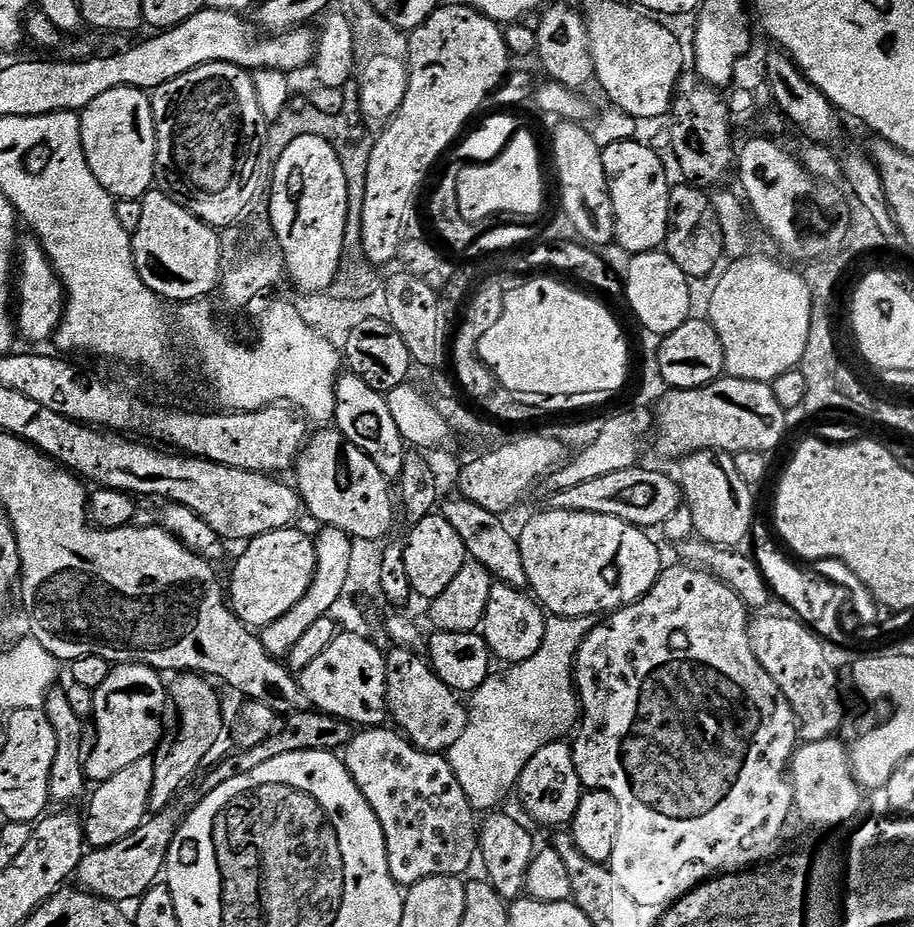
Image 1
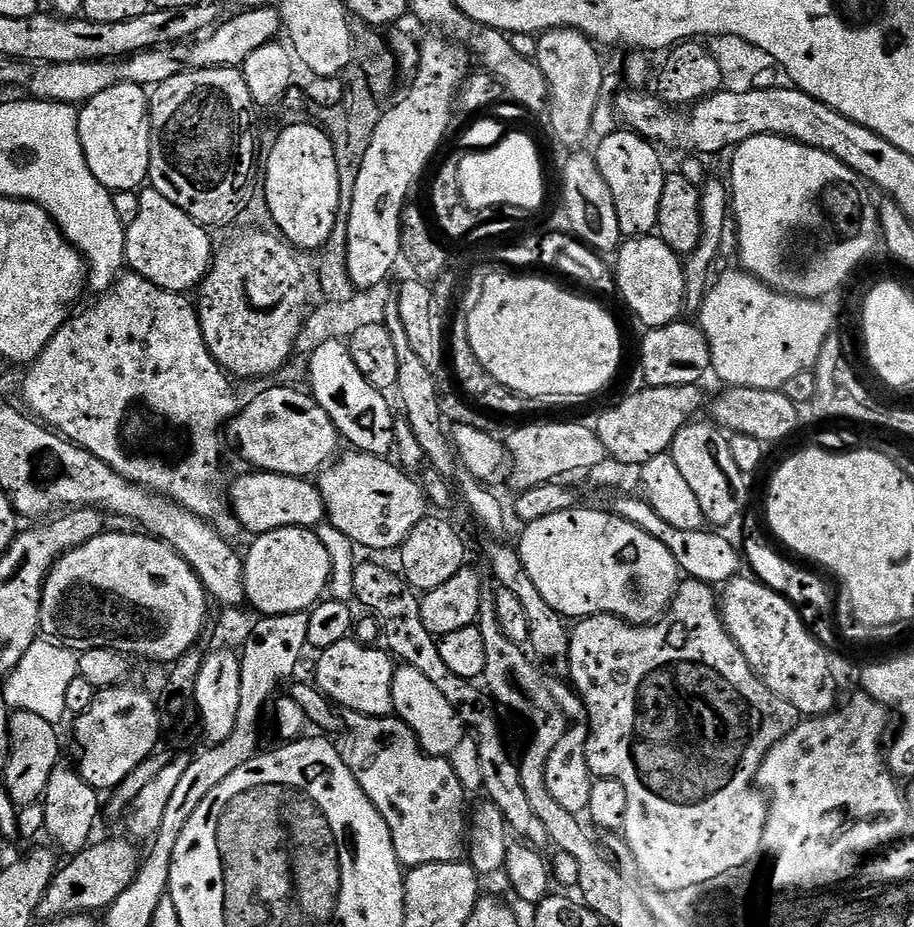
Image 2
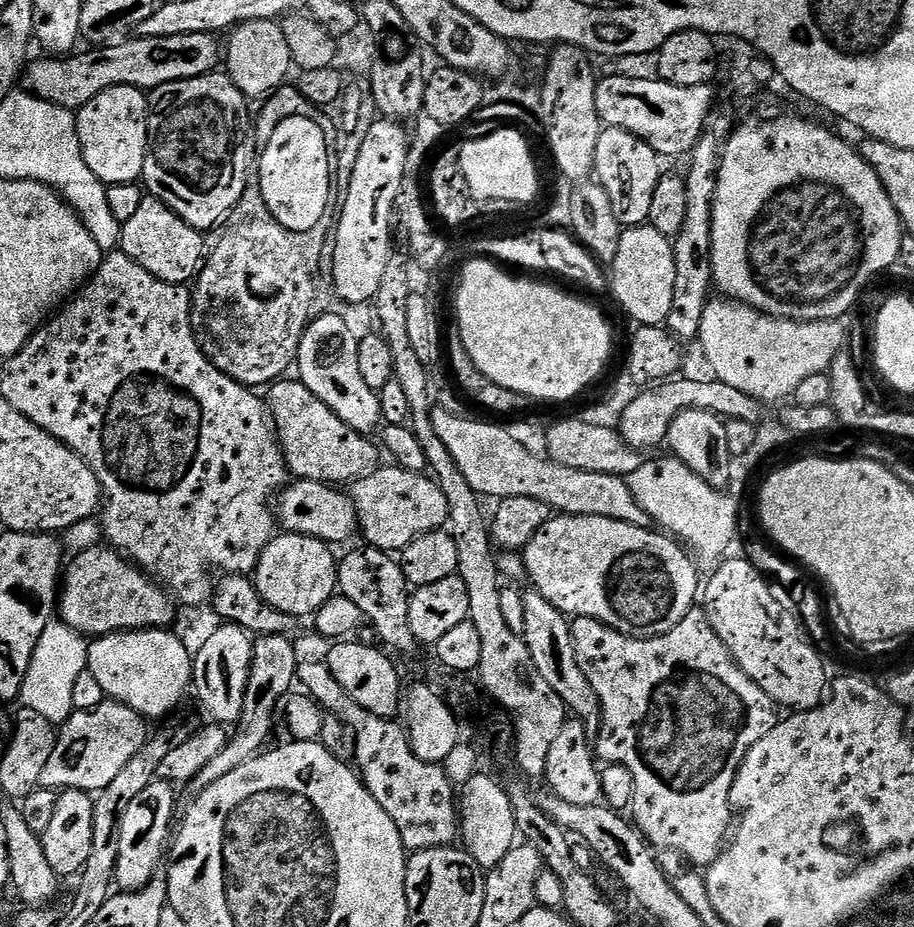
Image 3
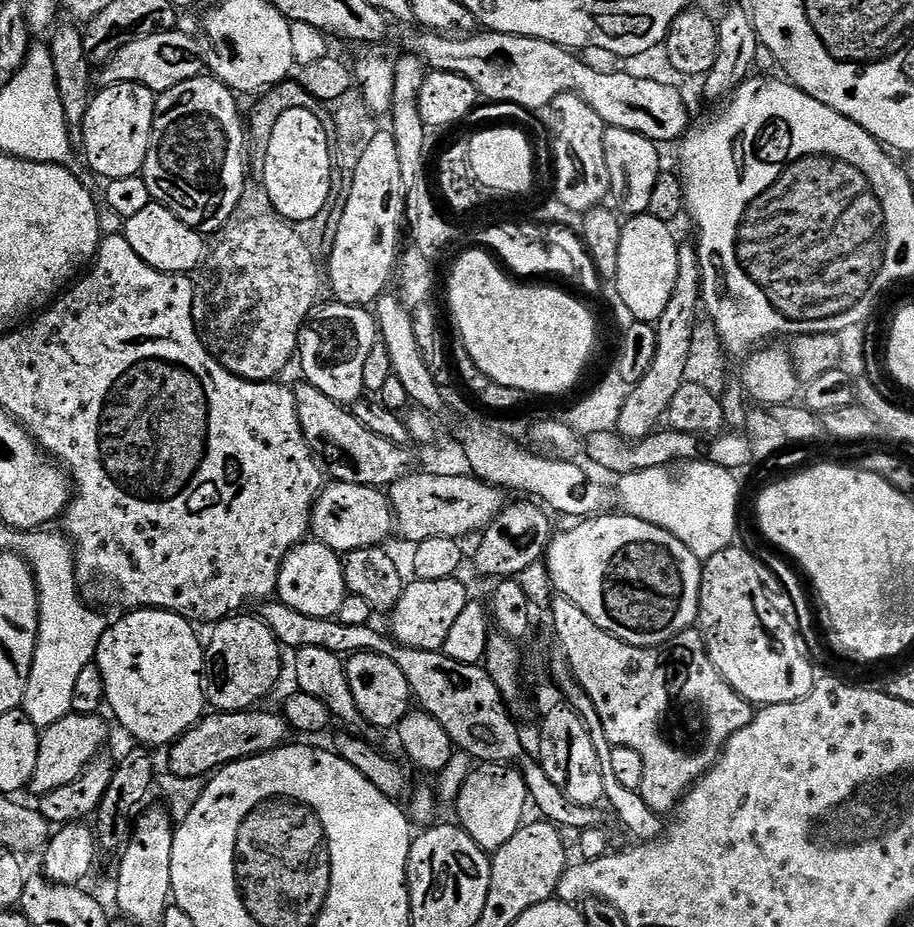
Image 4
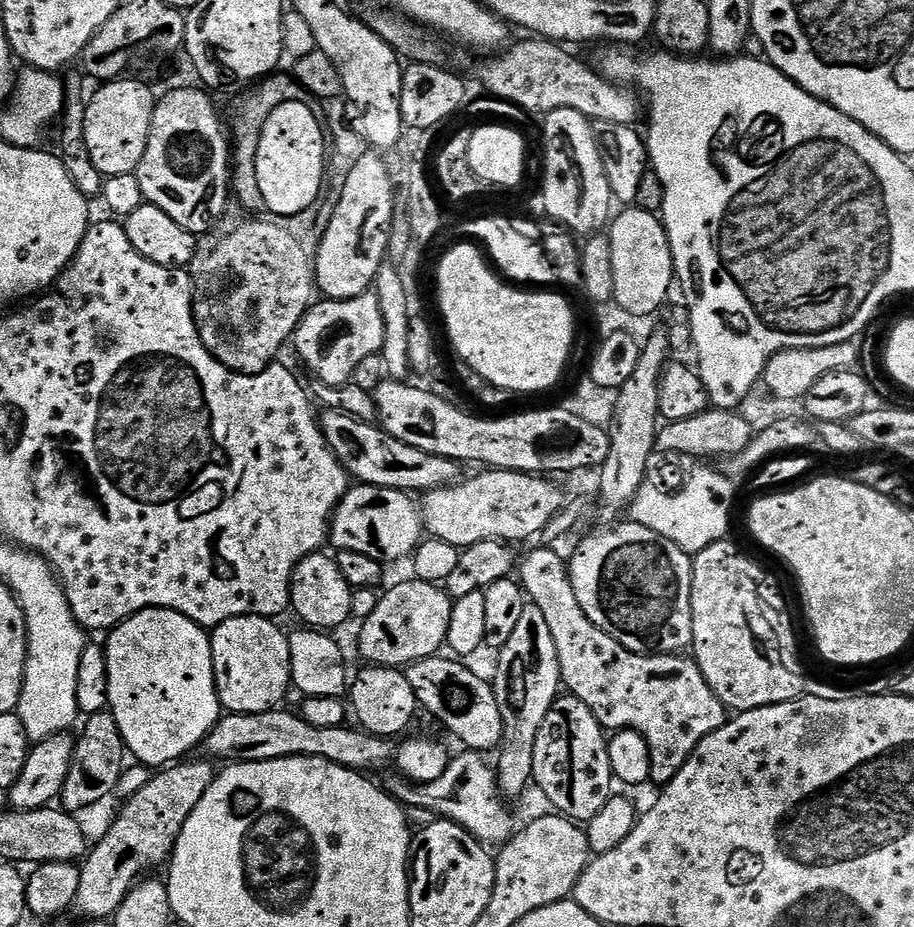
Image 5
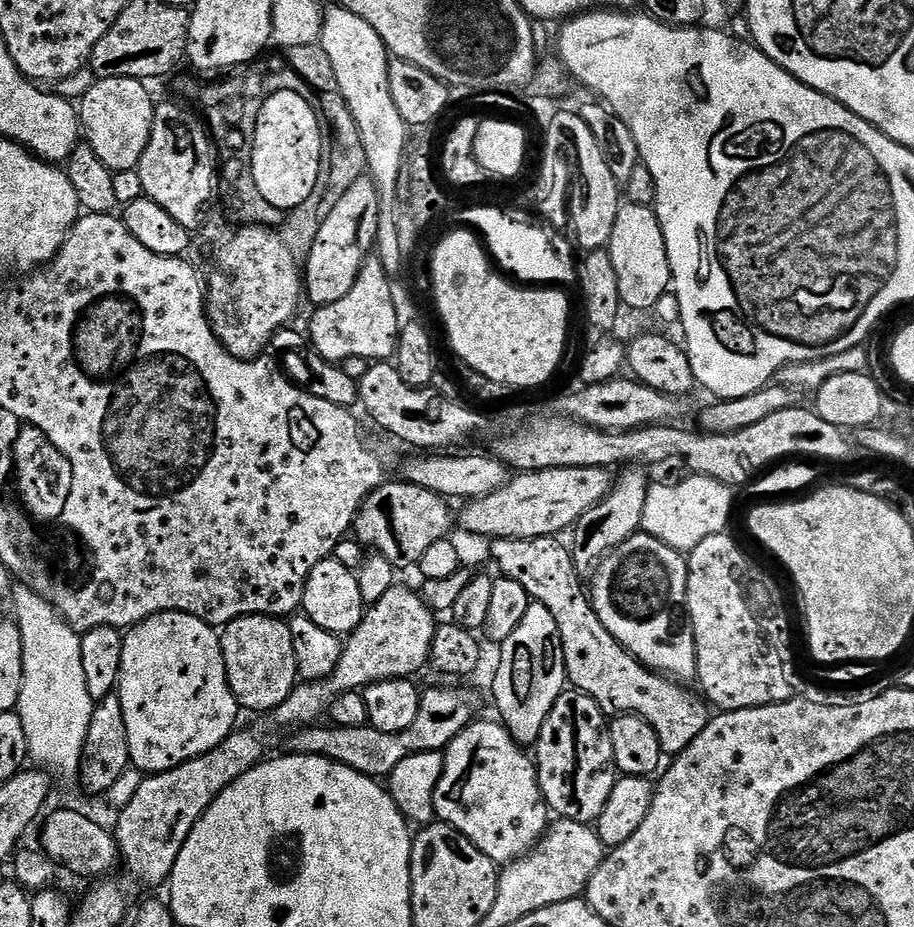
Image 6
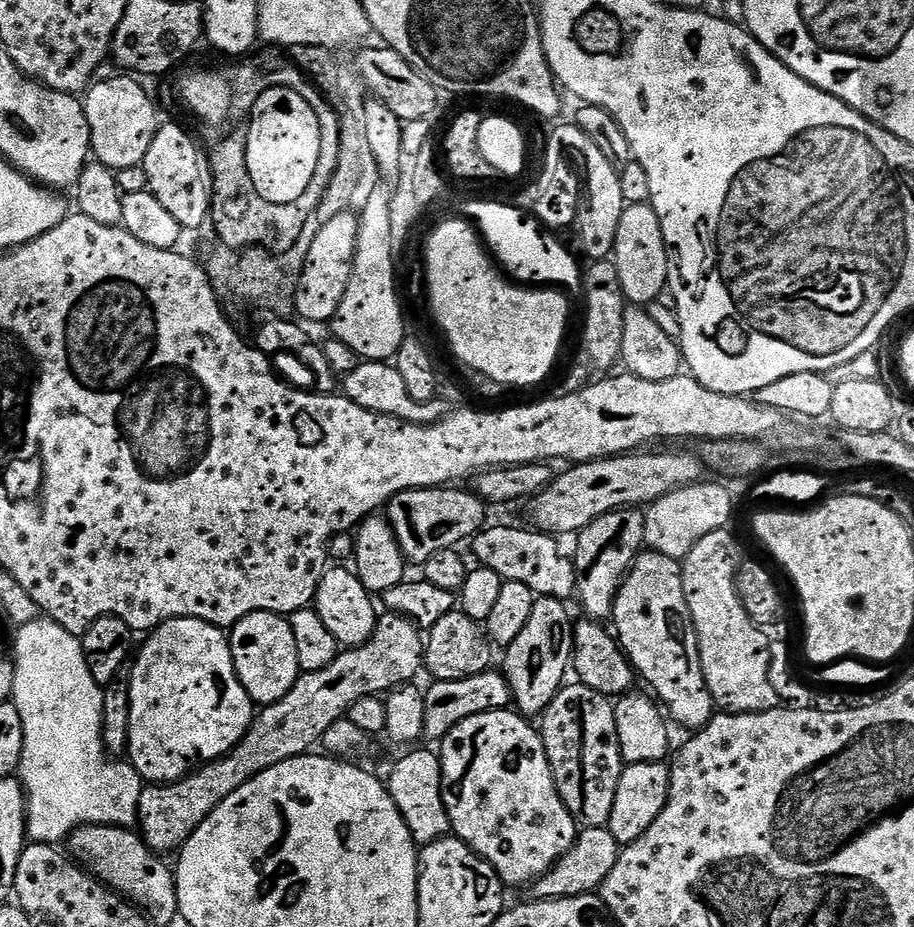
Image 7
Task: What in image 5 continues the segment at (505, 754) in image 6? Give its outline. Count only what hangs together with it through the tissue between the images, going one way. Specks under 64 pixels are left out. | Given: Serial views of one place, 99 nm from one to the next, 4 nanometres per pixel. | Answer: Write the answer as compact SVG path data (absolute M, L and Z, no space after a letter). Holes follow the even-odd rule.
M471 750L461 751L461 756L453 755L448 761L446 774L434 782L421 785L422 804L437 817L452 820L475 836L485 846L503 846L512 839L512 812L504 805L500 783L497 780L497 769L487 764L481 753Z

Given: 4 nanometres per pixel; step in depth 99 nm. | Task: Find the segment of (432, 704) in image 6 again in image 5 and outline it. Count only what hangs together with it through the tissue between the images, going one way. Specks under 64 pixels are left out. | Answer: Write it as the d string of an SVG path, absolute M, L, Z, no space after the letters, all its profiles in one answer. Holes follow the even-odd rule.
M253 712L251 714L228 714L214 726L214 730L204 740L202 752L205 757L217 756L223 762L240 762L245 760L277 760L287 756L317 756L330 762L340 764L344 768L368 770L364 768L380 768L383 764L391 765L394 760L394 744L391 739L373 736L359 727L353 726L310 726L303 715L292 712Z

